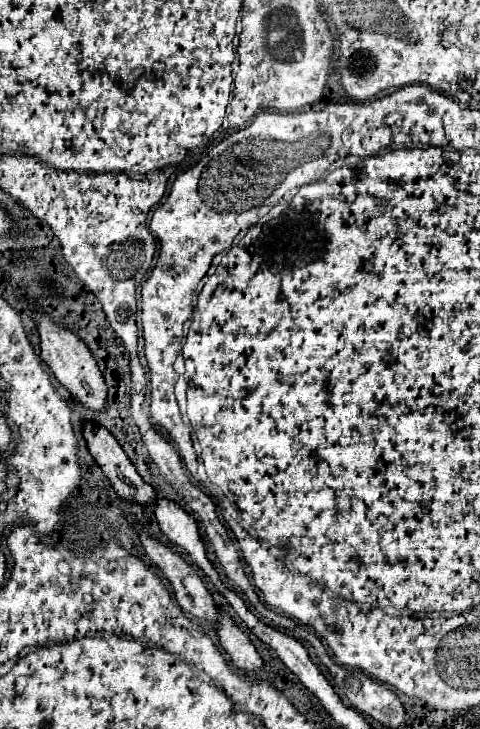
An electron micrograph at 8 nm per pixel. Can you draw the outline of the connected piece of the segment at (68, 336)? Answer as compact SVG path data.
M36 314L36 322L38 322L38 330L40 330L42 360L50 366L50 370L54 372L58 382L62 386L66 386L68 392L76 400L80 400L84 404L84 408L88 408L90 412L104 412L106 404L108 404L108 388L106 388L102 370L98 368L88 346L80 338L76 338L72 332L68 332L66 328L56 326L56 322L52 322L44 314Z

